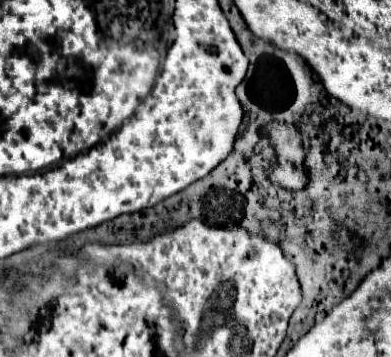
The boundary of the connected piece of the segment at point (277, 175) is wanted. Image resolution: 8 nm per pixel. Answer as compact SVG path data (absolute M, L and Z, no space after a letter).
M280 163L280 165L270 173L270 181L276 183L276 185L282 185L282 187L286 187L286 189L296 191L296 189L302 189L302 187L306 185L308 177L306 177L306 171L304 171L302 167L296 169L296 167L290 165L290 163Z

